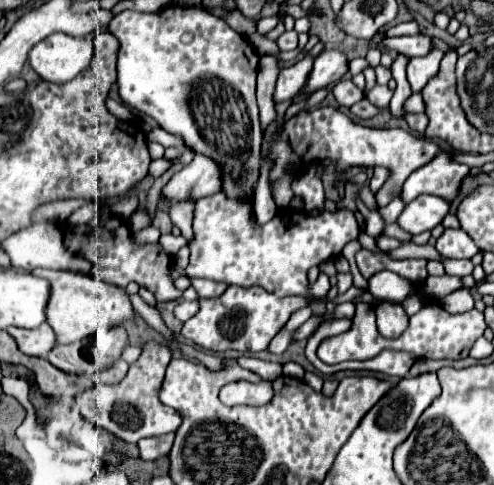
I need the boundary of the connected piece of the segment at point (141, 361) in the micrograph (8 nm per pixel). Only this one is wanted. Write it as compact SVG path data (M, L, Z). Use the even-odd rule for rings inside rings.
M147 340L141 348L141 356L129 366L127 376L119 384L97 384L77 396L75 404L79 408L79 414L87 422L115 434L125 442L139 442L147 436L163 436L175 432L181 426L181 416L175 410L163 406L157 398L169 362L171 348L167 344Z

